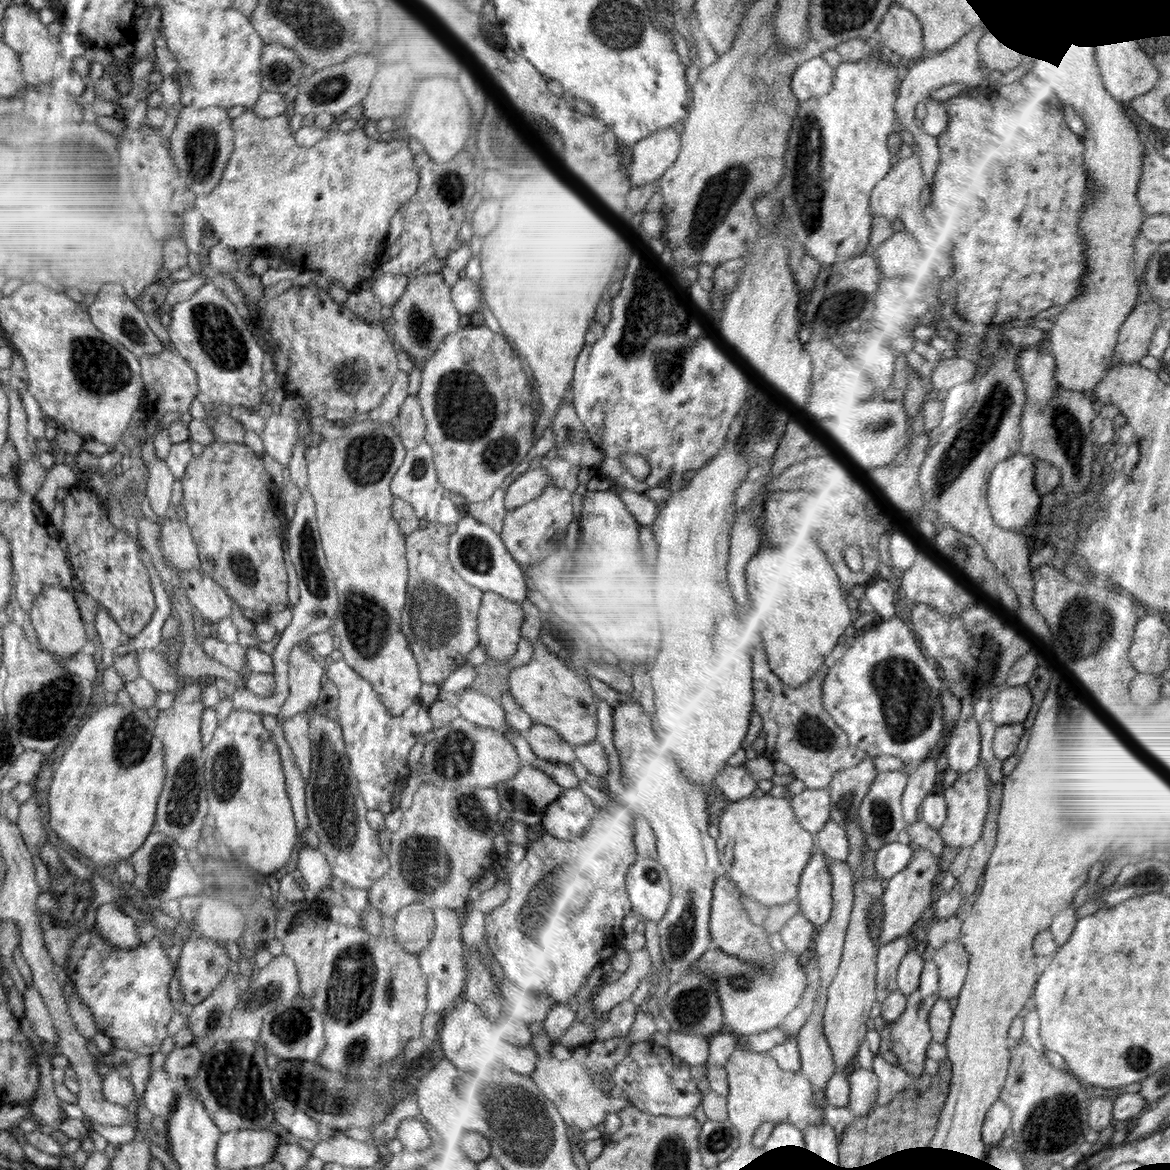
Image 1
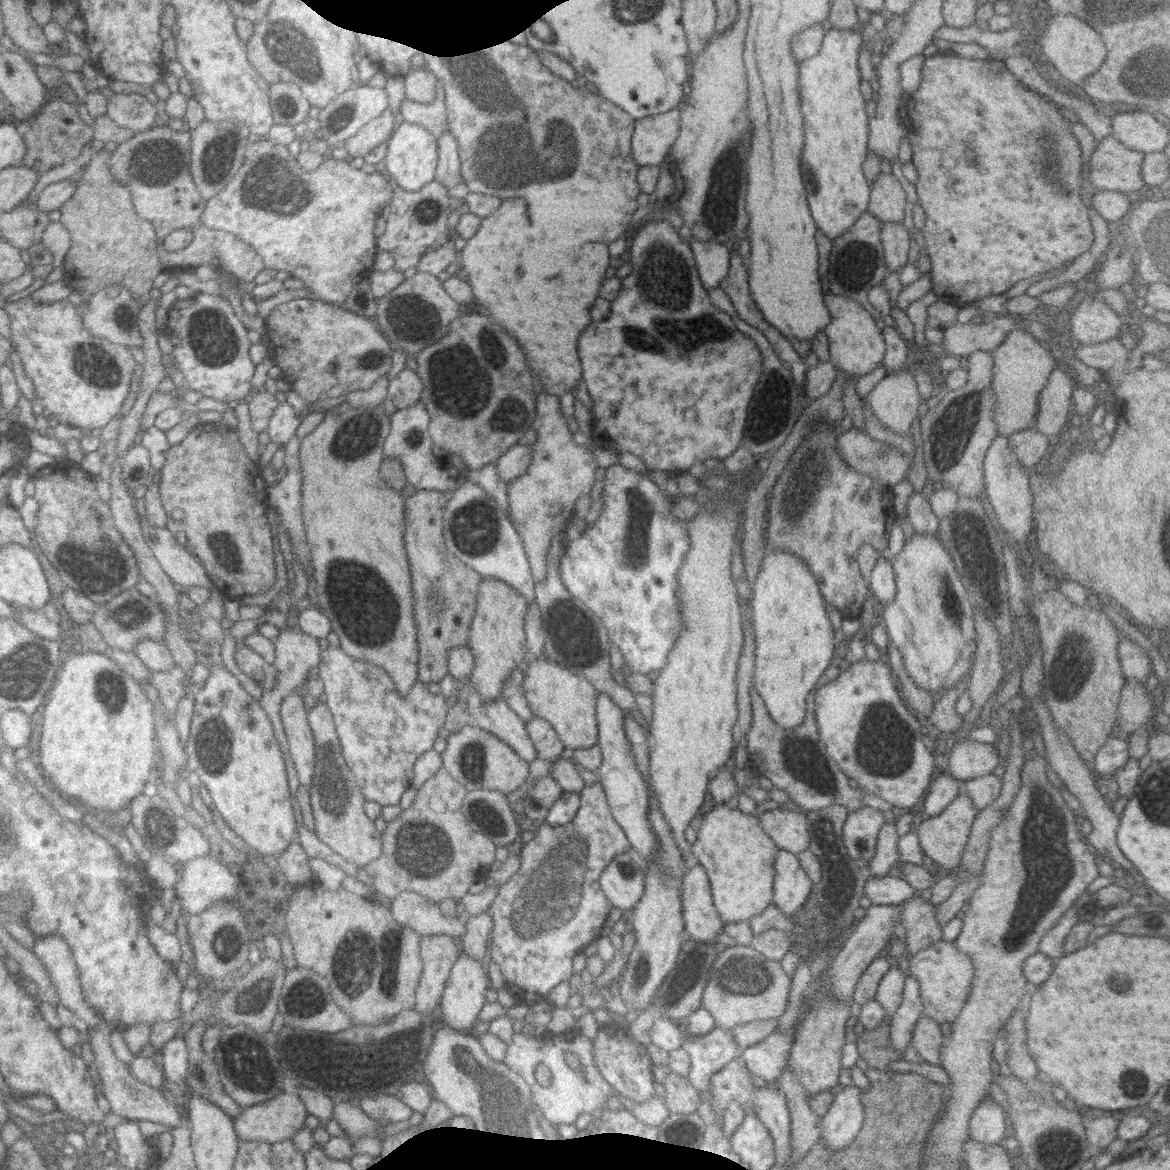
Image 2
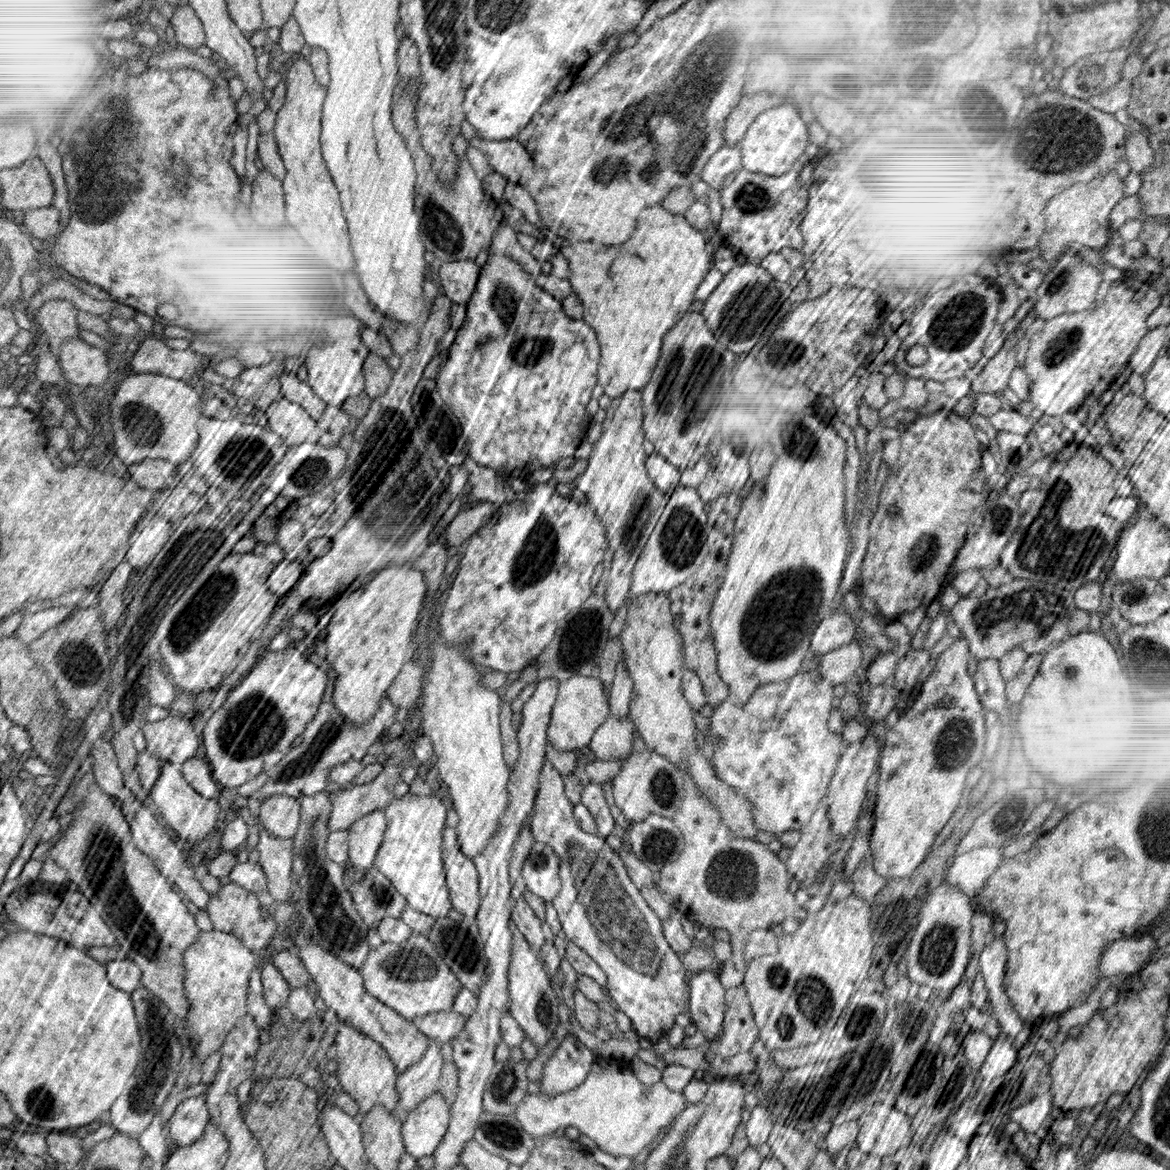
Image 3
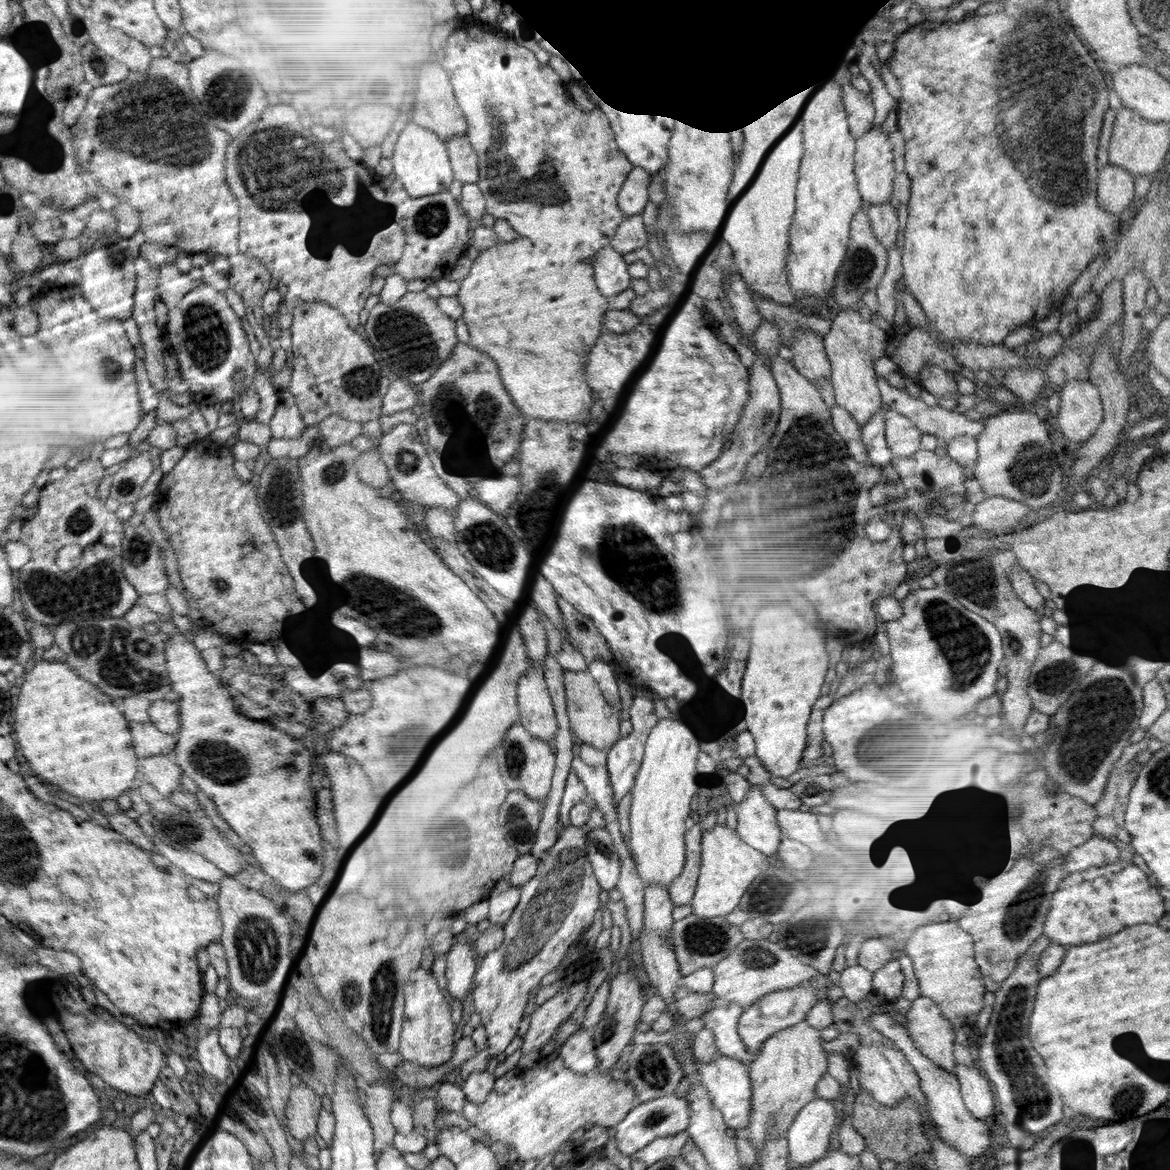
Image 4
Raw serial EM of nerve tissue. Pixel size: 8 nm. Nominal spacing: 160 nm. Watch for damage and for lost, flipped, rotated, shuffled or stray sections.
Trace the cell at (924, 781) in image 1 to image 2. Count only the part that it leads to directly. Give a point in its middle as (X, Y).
(888, 856)

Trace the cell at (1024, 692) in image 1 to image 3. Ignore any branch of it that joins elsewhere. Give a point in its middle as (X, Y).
(170, 739)

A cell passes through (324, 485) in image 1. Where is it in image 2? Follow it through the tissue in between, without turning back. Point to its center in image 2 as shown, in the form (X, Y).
(355, 528)

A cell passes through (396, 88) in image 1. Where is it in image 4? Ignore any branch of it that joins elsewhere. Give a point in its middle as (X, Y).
(370, 123)

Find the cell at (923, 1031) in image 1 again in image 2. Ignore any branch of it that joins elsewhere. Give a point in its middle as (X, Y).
(903, 1019)

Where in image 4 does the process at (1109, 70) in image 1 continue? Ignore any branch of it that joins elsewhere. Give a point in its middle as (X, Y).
(1101, 18)

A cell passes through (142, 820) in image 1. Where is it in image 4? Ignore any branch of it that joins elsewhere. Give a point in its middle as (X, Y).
(71, 734)

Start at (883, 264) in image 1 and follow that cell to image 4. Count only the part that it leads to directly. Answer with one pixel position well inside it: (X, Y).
(874, 167)

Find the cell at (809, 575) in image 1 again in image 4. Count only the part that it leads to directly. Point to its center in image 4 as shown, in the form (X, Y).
(785, 673)

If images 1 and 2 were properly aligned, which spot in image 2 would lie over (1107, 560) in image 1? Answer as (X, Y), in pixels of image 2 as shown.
(1100, 561)

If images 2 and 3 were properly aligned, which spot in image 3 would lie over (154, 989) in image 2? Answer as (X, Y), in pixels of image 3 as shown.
(1004, 983)

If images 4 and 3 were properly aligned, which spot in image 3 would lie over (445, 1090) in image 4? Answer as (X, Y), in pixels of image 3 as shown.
(714, 1085)

